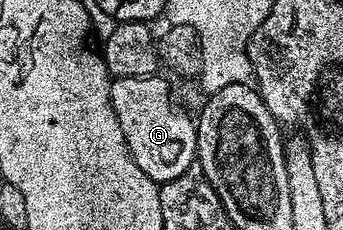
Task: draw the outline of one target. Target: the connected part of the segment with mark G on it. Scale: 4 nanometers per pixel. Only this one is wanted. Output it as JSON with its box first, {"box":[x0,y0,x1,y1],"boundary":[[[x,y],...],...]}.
{"box":[109,76,197,186],"boundary":[[[163,76],[116,78],[109,86],[111,106],[115,110],[115,118],[119,118],[119,130],[123,130],[127,150],[131,158],[135,158],[135,166],[139,166],[139,170],[143,170],[143,174],[147,174],[147,178],[154,180],[158,186],[171,182],[171,178],[179,178],[179,174],[194,167],[197,158],[197,125],[194,117],[181,112],[180,106],[173,104],[173,92]]]}

